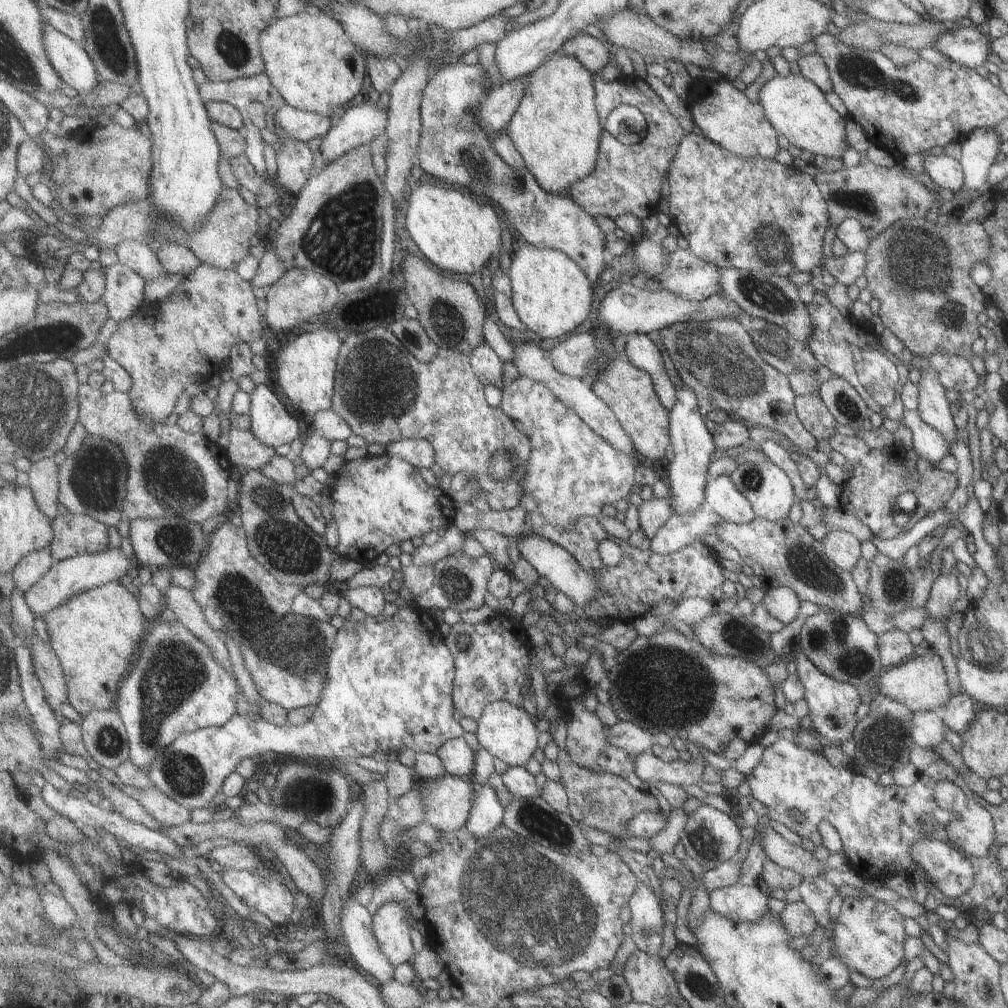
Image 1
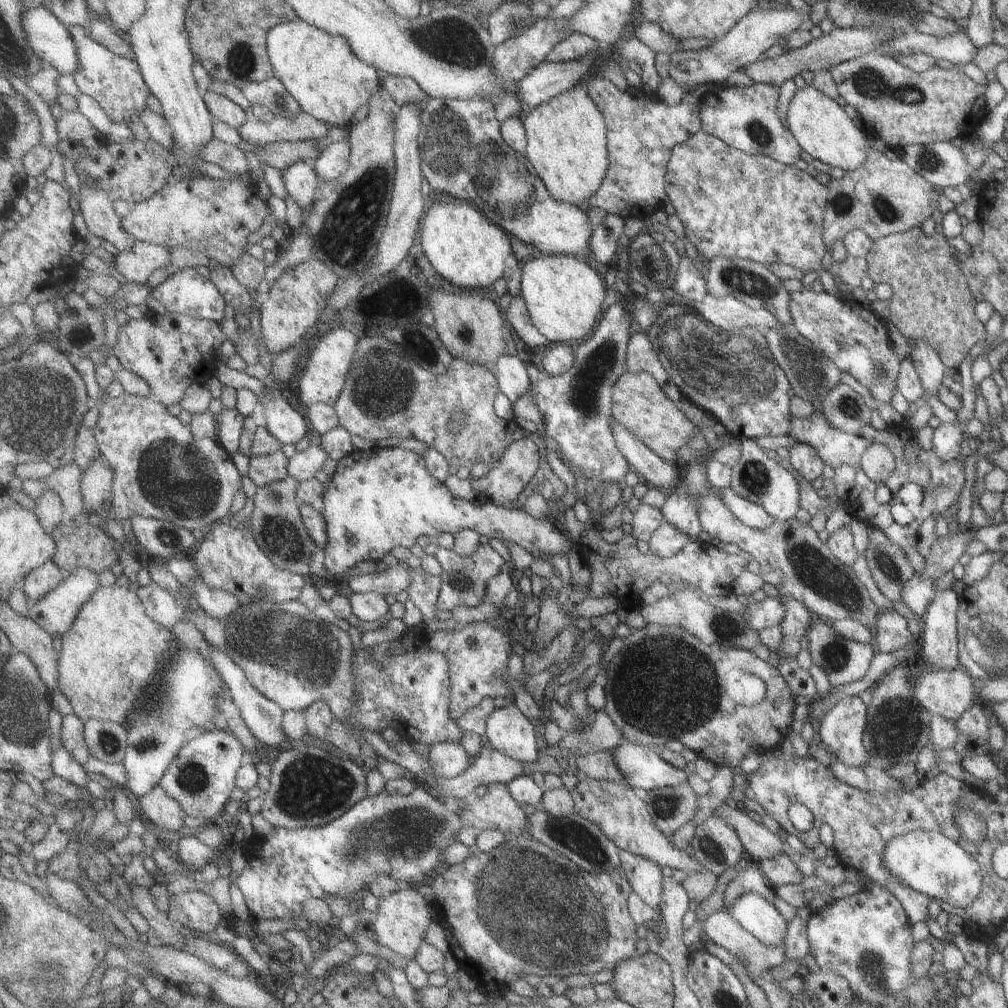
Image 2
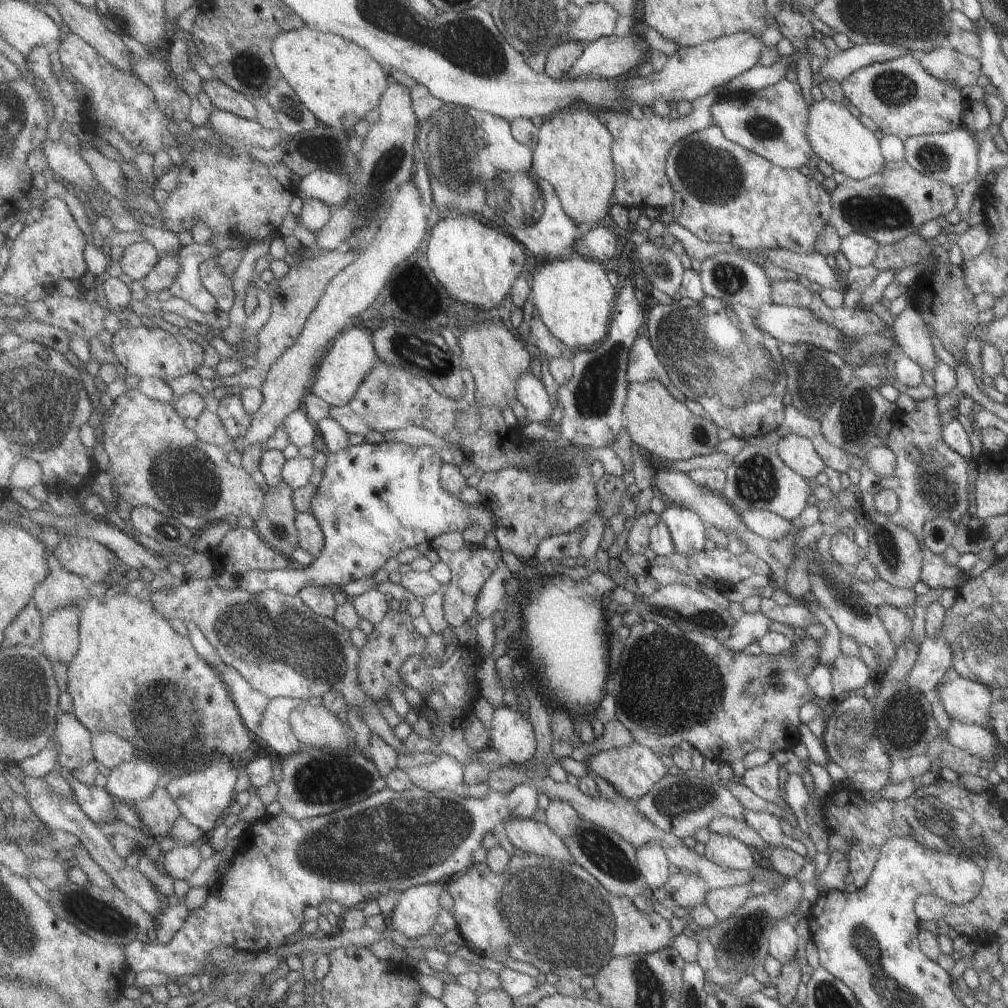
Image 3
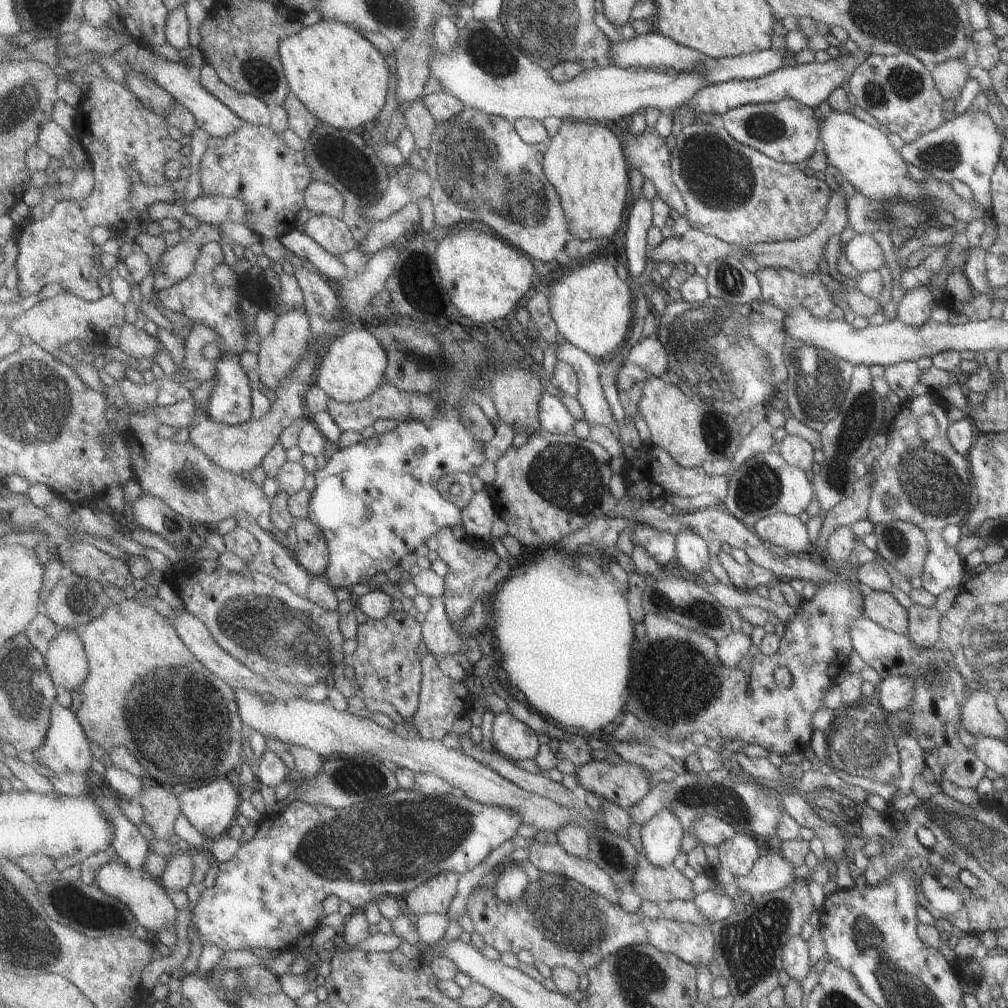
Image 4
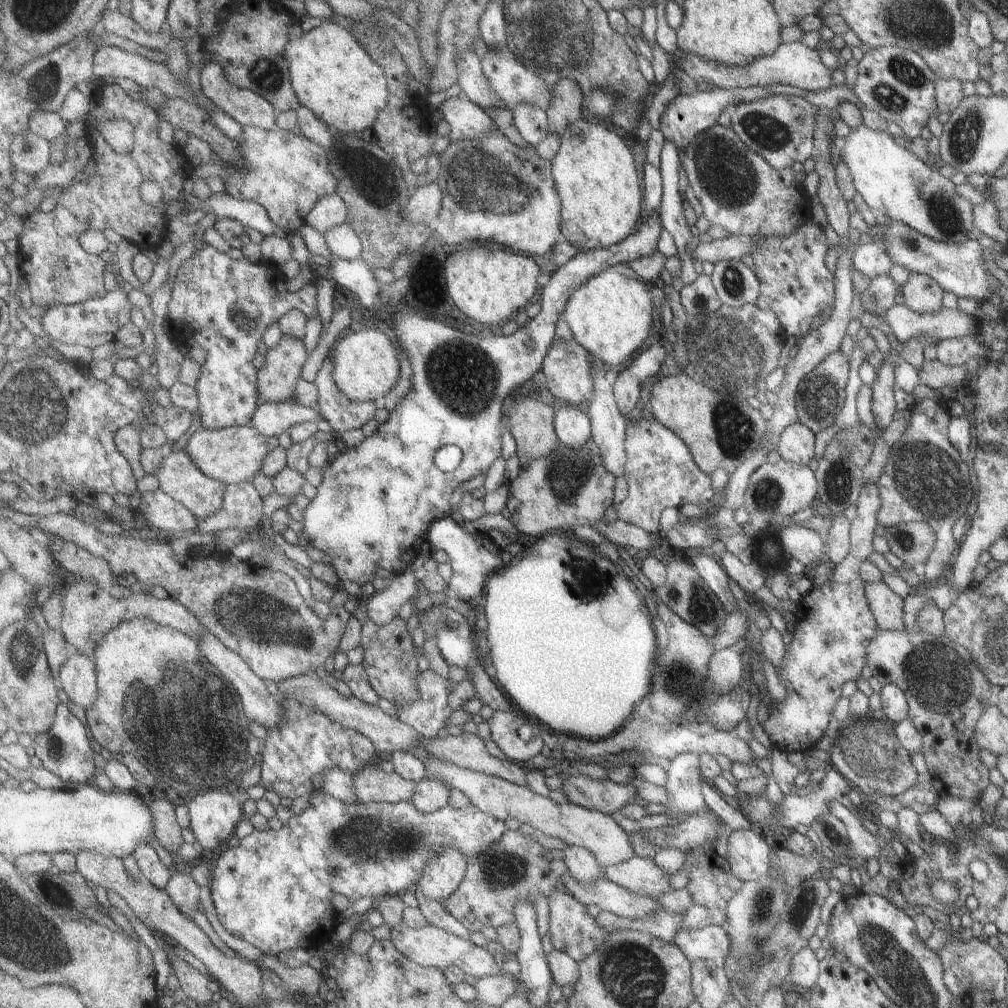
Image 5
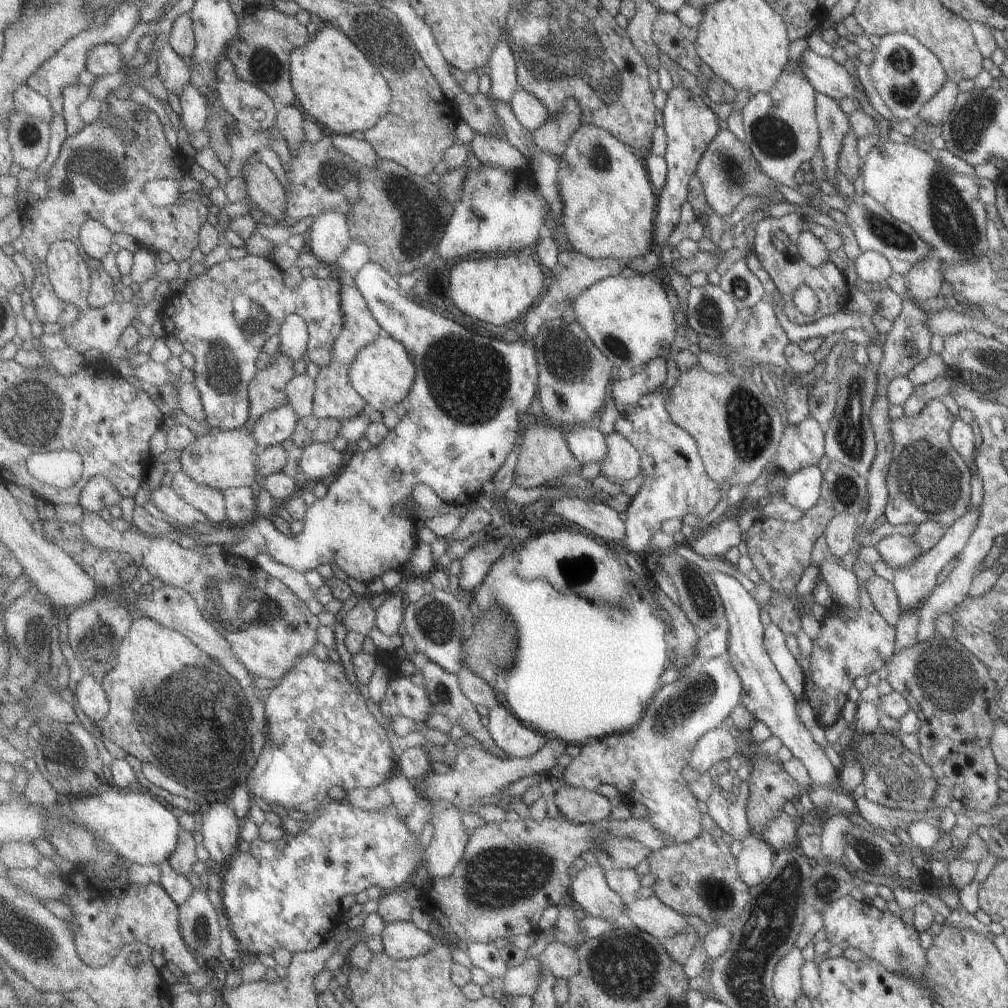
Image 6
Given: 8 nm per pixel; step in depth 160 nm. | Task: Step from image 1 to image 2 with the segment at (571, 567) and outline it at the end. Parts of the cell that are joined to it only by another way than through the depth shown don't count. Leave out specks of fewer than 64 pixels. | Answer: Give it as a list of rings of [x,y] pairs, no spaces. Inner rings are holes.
[[[373,447],[371,450],[358,451],[341,457],[337,470],[329,478],[327,490],[323,494],[322,515],[328,528],[328,541],[324,548],[324,565],[333,579],[345,577],[351,569],[365,561],[379,561],[397,547],[413,548],[419,536],[427,535],[434,539],[443,532],[456,535],[463,529],[471,529],[490,539],[503,539],[518,544],[537,558],[549,560],[555,554],[569,552],[565,536],[559,532],[549,519],[535,518],[523,509],[500,507],[481,500],[473,504],[451,494],[445,483],[435,478],[426,465],[424,456],[413,450],[401,447]]]

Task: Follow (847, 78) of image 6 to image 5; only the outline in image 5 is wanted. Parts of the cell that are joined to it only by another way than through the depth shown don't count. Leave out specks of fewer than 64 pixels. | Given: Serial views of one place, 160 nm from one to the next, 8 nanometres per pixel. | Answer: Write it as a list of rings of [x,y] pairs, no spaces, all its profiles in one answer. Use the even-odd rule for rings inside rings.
[[[799,41],[783,43],[772,55],[759,57],[746,67],[708,61],[702,56],[681,51],[685,56],[677,58],[680,64],[679,68],[695,80],[697,84],[700,83],[700,80],[706,80],[722,89],[732,89],[733,87],[768,87],[769,85],[783,83],[797,86],[797,88],[807,90],[807,92],[825,90],[832,85],[832,71],[819,61],[819,56],[815,49],[810,49]]]

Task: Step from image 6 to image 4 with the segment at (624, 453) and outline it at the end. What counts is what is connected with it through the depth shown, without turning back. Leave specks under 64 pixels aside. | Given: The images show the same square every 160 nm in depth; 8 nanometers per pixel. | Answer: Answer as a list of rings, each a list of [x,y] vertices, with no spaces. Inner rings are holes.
[[[567,340],[561,342],[556,356],[558,361],[565,361],[576,370],[580,382],[577,400],[583,408],[585,421],[605,425],[618,440],[621,428],[611,412],[605,388],[601,384],[603,362]]]

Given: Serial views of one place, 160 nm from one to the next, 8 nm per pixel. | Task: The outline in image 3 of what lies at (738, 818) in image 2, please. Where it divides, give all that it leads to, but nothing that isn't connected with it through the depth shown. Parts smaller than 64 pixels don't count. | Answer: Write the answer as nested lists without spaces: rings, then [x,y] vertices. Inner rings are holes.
[[[733,817],[714,818],[707,826],[710,832],[735,837],[746,845],[754,846],[763,854],[771,850],[761,835],[747,822]]]

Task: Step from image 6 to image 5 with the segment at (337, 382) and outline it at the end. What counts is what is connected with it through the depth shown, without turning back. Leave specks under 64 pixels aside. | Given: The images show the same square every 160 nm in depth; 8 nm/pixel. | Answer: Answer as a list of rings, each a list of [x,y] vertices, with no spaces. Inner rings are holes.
[[[328,355],[316,374],[320,397],[319,410],[326,428],[336,433],[360,429],[375,418],[381,403],[375,401],[354,401],[340,390],[334,377],[334,360]]]

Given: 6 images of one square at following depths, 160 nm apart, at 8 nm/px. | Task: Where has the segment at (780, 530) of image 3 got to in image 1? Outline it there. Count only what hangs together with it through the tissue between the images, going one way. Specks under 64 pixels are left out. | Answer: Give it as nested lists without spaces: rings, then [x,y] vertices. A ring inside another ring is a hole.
[[[730,476],[708,482],[705,506],[729,522],[750,523],[757,518],[752,502],[735,486]]]

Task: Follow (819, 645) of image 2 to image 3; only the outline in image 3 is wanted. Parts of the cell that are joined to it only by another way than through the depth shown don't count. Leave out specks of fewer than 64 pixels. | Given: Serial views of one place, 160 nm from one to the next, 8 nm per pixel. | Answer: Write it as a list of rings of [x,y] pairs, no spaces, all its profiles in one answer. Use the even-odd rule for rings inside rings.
[[[841,653],[825,668],[830,672],[832,702],[855,692],[861,693],[861,688],[872,678],[868,666],[861,659]]]

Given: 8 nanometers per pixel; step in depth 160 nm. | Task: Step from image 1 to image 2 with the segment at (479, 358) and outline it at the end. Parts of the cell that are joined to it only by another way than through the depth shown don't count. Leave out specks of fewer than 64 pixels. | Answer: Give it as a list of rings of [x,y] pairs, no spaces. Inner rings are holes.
[[[503,355],[489,366],[496,374],[500,392],[515,404],[530,390],[531,376],[527,370],[527,363],[517,355]]]

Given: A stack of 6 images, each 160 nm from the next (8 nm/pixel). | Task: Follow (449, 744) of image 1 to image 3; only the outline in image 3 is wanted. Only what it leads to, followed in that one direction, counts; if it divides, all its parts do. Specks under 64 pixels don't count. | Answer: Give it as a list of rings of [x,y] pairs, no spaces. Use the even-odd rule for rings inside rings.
[[[447,753],[439,754],[439,759],[428,765],[420,765],[405,769],[415,786],[434,791],[447,789],[457,790],[463,782],[463,768],[465,765]]]

